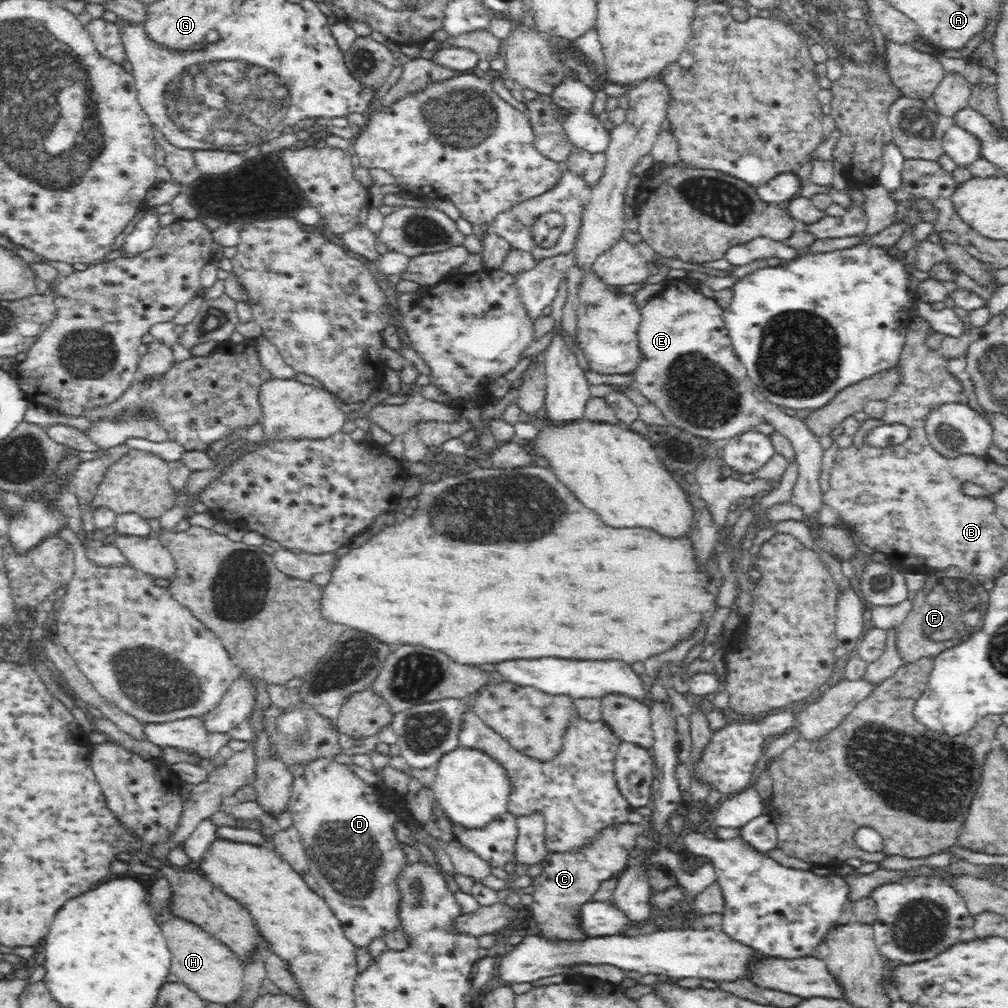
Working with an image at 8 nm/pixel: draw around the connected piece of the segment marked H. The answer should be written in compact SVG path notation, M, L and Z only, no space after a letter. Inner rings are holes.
M163 875L158 878L160 880L156 879L149 889L150 908L152 912L156 912L156 920L160 920L160 928L168 940L168 948L172 953L171 972L177 978L176 983L185 984L208 1003L216 1002L228 1006L236 1002L242 994L245 965L241 957L200 926L168 916L168 912L164 912L164 904L168 904L168 882Z

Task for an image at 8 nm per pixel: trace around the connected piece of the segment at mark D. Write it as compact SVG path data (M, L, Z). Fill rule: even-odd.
M322 757L295 766L292 773L288 812L307 852L310 873L322 888L323 897L343 925L347 937L356 946L367 947L372 939L393 929L398 931L396 876L406 864L406 855L392 825L402 819L408 821L408 812L401 808L391 809L390 801L383 793L376 794L348 765L332 758Z

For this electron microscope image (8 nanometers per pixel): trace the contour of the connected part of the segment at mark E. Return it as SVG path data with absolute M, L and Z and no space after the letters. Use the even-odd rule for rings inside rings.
M683 278L669 280L660 294L650 298L639 309L641 320L637 339L641 357L636 370L632 373L633 387L660 409L672 430L675 432L686 430L694 436L701 436L718 444L722 444L726 439L756 430L756 426L764 422L770 424L774 432L788 439L795 450L799 475L792 490L791 502L803 511L803 520L806 525L817 524L819 523L817 514L824 503L822 490L820 490L822 456L828 451L820 446L818 435L812 432L801 418L786 415L781 407L764 399L757 386L750 380L747 368L735 353L727 324L724 322L724 311L725 309L718 306L714 299L704 296L695 286L686 283Z

